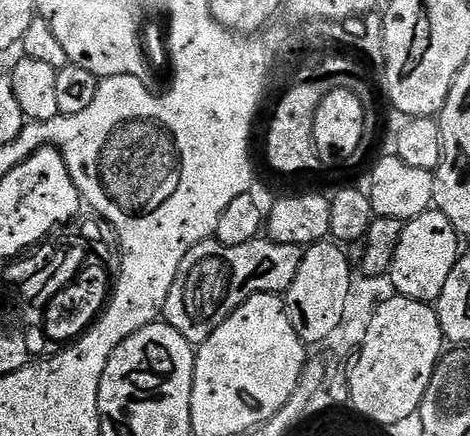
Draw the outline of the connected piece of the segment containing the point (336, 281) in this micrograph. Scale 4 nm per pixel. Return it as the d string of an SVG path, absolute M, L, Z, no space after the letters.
M333 240L316 241L303 252L300 271L296 271L296 279L292 279L292 287L284 294L288 319L292 319L292 327L296 335L307 346L321 346L322 341L340 324L344 315L344 302L348 299L348 287L352 280L350 261L341 244Z

